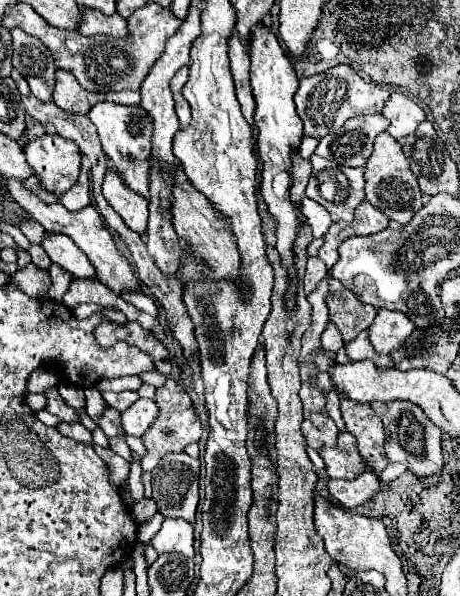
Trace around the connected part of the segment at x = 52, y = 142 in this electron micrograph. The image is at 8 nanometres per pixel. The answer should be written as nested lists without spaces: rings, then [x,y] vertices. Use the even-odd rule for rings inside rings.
[[[44,134],[30,140],[24,152],[42,186],[56,196],[66,192],[78,180],[82,154],[76,142],[58,134]]]

